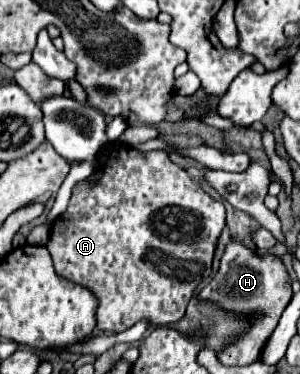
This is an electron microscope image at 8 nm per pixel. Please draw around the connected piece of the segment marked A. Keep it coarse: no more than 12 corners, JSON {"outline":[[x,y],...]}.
{"outline":[[113,144],[47,244],[97,328],[177,322],[225,208]]}

